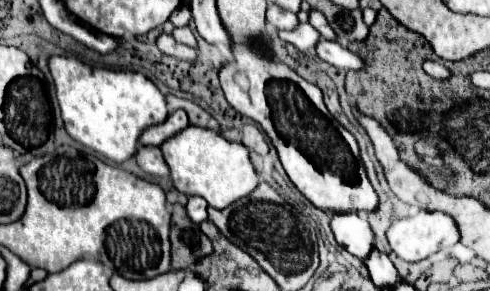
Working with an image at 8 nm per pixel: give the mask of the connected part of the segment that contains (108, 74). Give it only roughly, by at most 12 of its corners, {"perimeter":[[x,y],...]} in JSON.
{"perimeter":[[50,56],[66,132],[112,162],[168,116],[140,72]]}

